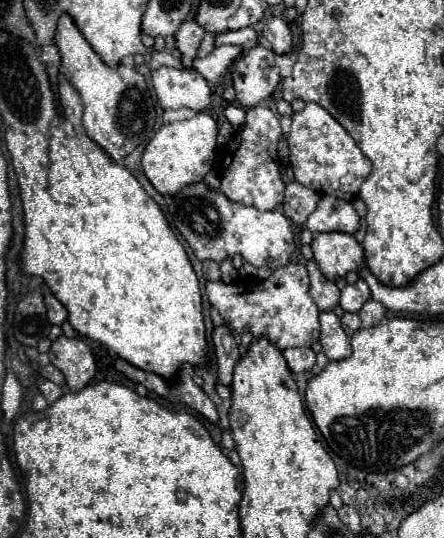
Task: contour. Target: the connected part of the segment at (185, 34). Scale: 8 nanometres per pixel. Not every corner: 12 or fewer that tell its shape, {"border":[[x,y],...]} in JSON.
{"border":[[184,21],[176,31],[176,51],[184,69],[192,69],[204,29]]}

